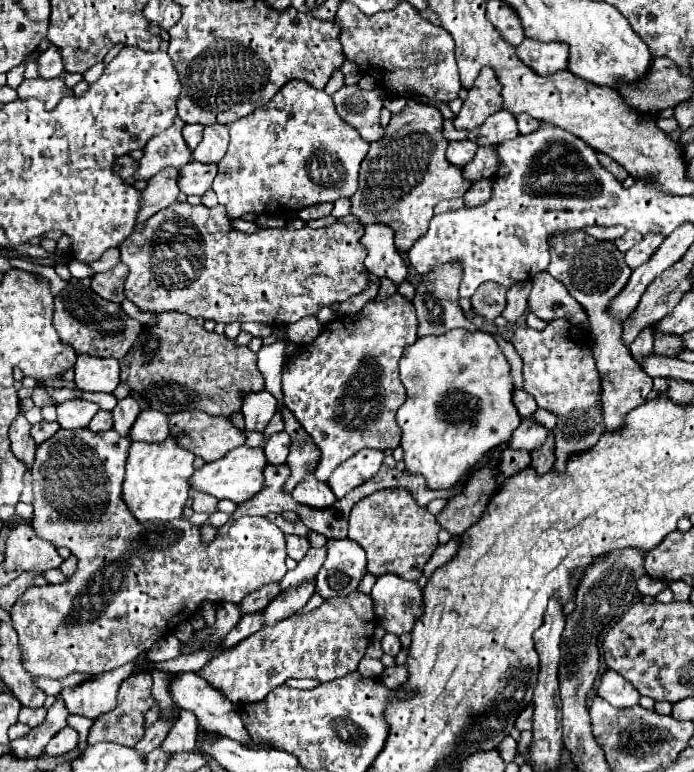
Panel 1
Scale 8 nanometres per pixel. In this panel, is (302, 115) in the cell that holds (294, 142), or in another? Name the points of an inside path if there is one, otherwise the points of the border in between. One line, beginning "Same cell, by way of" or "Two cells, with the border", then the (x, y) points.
Same cell, by way of (292, 140)

